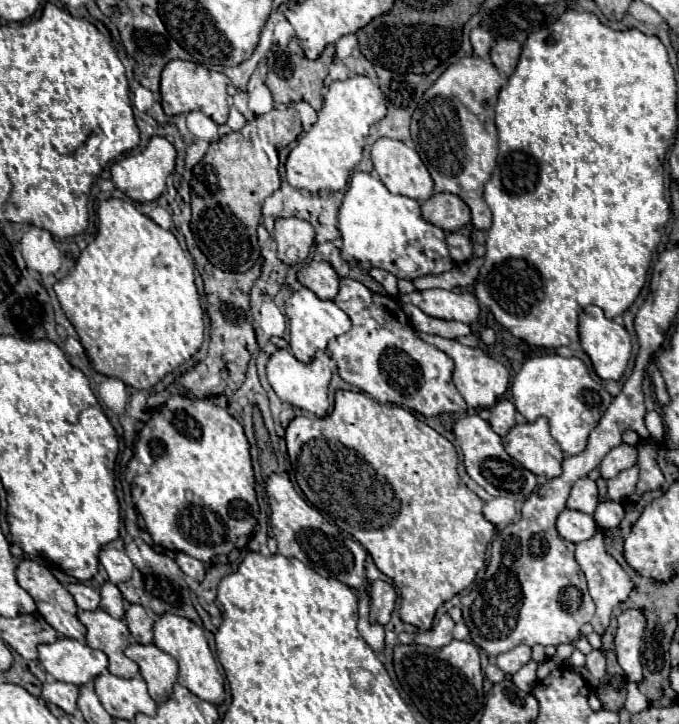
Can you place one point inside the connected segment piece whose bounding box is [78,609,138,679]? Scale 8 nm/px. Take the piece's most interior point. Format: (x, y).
(103, 632)

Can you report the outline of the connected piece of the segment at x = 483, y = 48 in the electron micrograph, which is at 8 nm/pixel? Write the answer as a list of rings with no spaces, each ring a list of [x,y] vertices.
[[[480,27],[472,29],[472,33],[470,33],[470,43],[472,43],[472,47],[474,47],[474,55],[476,55],[476,57],[482,57],[482,59],[488,57],[490,47],[492,47],[492,37],[490,37],[484,29],[480,29]]]

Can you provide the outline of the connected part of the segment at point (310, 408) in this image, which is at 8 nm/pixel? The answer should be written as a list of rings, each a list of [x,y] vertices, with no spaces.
[[[276,349],[270,355],[268,365],[266,365],[268,383],[282,401],[286,401],[286,403],[290,403],[294,407],[300,407],[300,409],[304,409],[308,413],[314,413],[318,417],[324,417],[326,411],[328,411],[328,383],[330,383],[330,377],[332,377],[328,361],[330,361],[330,357],[328,357],[326,351],[314,353],[314,359],[310,363],[300,363],[292,355],[292,351]]]

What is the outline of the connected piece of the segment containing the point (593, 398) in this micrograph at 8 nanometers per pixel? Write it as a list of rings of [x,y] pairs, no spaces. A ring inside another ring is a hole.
[[[558,354],[534,355],[526,359],[512,379],[510,391],[516,411],[522,413],[528,423],[534,423],[538,417],[548,419],[550,433],[566,455],[578,455],[586,449],[590,431],[598,425],[612,401],[602,385],[590,377],[590,371],[578,357],[560,357]]]

